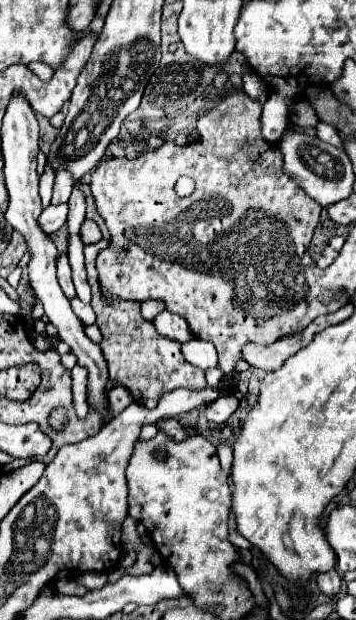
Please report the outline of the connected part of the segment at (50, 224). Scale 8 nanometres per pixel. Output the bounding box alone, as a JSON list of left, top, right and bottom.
[39,204,67,234]

